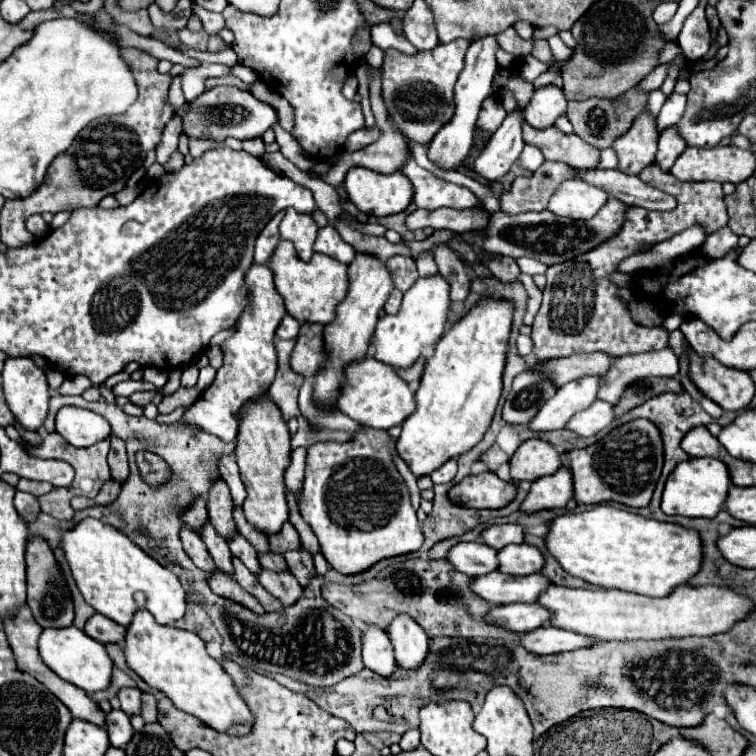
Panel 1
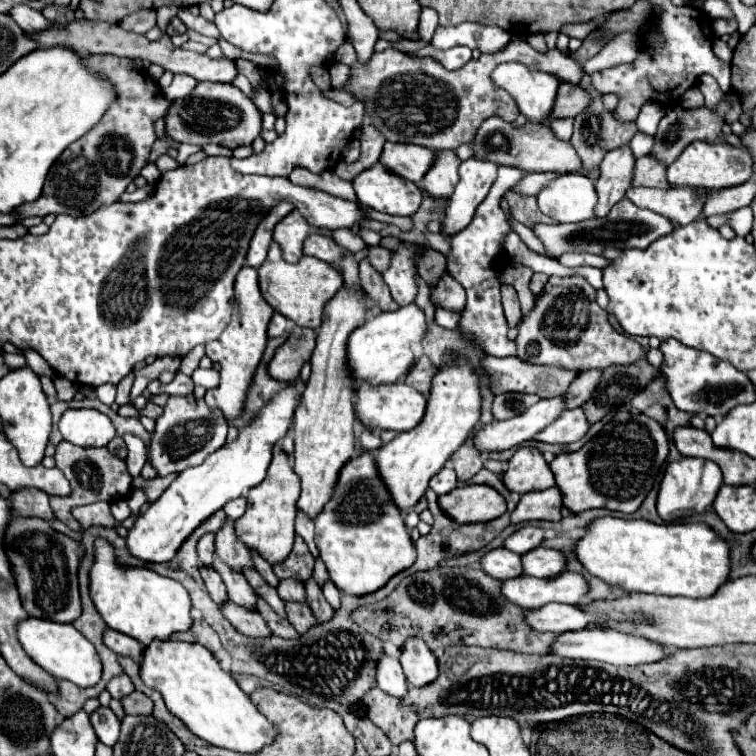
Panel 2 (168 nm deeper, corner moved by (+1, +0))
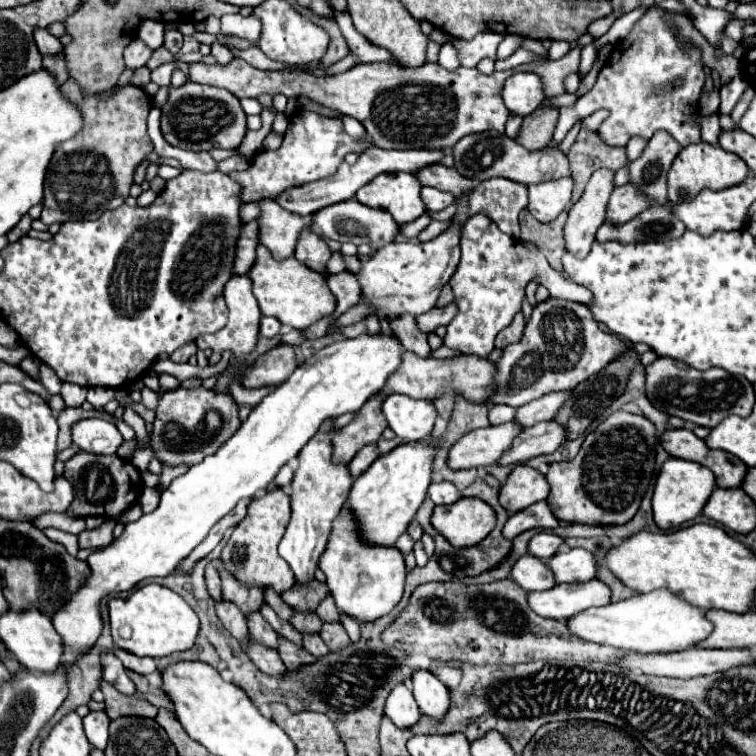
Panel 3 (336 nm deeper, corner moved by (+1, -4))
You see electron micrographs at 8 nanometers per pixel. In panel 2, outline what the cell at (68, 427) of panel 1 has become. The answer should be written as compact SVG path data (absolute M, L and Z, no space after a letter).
M66 409L58 427L62 437L78 447L104 447L116 435L110 419L96 409Z

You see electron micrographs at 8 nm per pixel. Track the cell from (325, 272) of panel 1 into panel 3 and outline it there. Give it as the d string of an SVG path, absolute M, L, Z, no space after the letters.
M262 245L256 247L256 261L248 271L248 277L252 279L252 291L258 299L262 315L276 317L280 323L290 325L294 329L306 329L318 319L332 315L336 309L336 297L328 289L326 277L322 273L312 271L294 257L276 261Z

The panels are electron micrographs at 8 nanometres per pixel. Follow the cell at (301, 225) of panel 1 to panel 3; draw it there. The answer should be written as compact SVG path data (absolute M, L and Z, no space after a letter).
M272 199L260 201L258 219L258 241L272 253L274 259L288 259L294 255L296 239L304 227L304 219L282 209Z

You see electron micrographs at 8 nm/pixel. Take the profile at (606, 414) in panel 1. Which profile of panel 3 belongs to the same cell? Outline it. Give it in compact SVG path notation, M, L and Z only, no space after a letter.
M544 421L528 427L514 439L514 443L506 449L506 455L498 459L496 465L522 465L534 457L554 453L562 443L566 443L566 431L556 421Z

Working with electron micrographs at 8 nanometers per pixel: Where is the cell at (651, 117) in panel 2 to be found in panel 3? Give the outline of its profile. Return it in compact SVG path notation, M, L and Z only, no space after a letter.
M632 139L632 141L628 143L628 147L626 147L628 161L634 161L634 159L644 151L644 147L646 147L646 141L642 141L642 139Z

